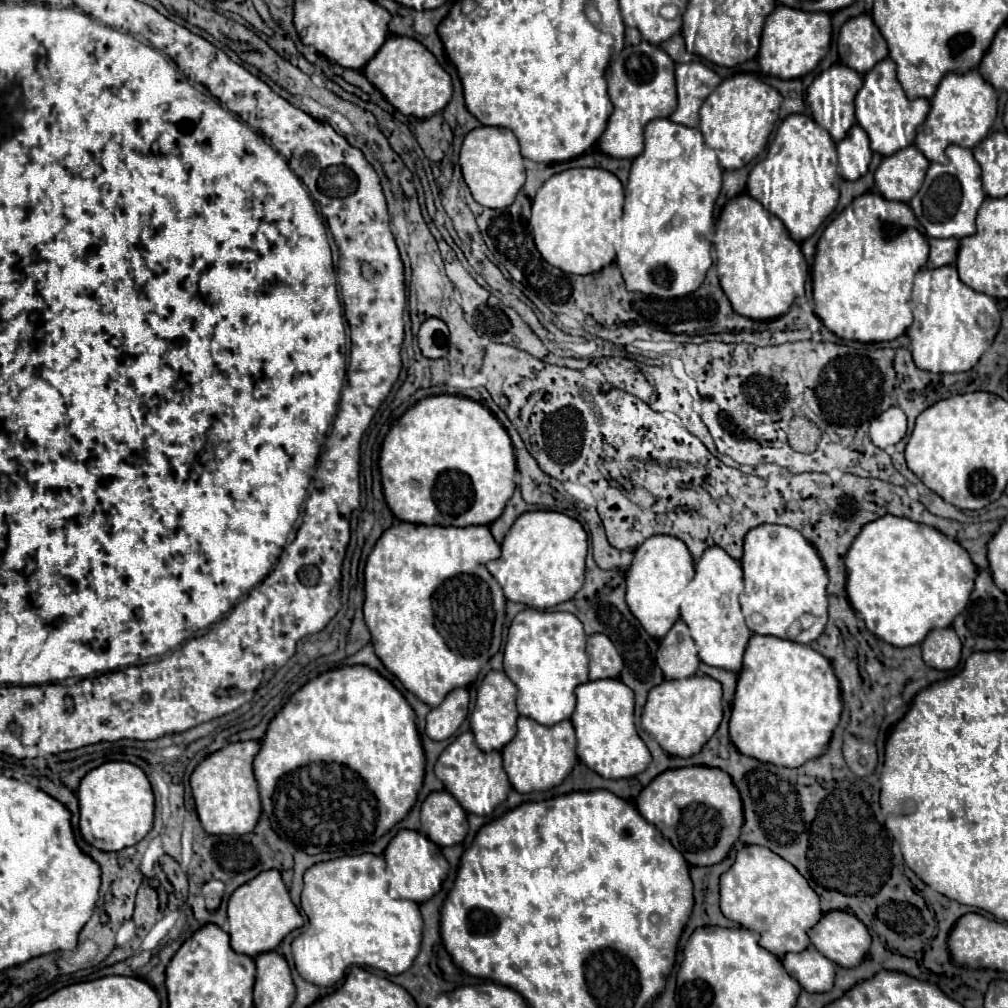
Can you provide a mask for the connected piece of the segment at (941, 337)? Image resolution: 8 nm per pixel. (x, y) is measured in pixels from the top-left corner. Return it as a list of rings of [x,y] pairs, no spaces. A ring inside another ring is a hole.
[[[945,265],[939,269],[921,269],[913,281],[915,321],[907,329],[915,365],[931,373],[969,371],[981,359],[981,355],[989,349],[989,343],[993,343],[993,337],[997,333],[997,327],[985,331],[977,325],[977,317],[981,313],[987,313],[993,319],[999,319],[997,301],[961,283],[955,267]],[[967,343],[973,347],[965,347]]]

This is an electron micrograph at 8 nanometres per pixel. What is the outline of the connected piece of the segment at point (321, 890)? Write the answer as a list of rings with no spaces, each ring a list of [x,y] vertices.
[[[363,853],[355,857],[341,857],[317,863],[305,871],[305,887],[301,893],[301,907],[309,919],[309,927],[291,943],[293,959],[299,975],[319,987],[333,987],[343,979],[349,967],[373,967],[389,975],[405,973],[417,957],[421,945],[423,919],[419,905],[413,901],[397,901],[389,893],[391,871],[383,853]]]

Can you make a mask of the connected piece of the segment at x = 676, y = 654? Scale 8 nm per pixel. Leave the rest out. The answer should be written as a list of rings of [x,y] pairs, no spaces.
[[[677,621],[667,637],[661,639],[657,665],[661,667],[665,679],[687,679],[695,675],[699,667],[699,655],[683,621]]]

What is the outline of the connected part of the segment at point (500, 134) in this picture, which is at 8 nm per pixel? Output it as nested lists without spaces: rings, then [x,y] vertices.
[[[477,127],[469,131],[463,139],[459,165],[473,199],[489,209],[509,207],[525,183],[525,161],[519,153],[517,137],[503,127]]]

